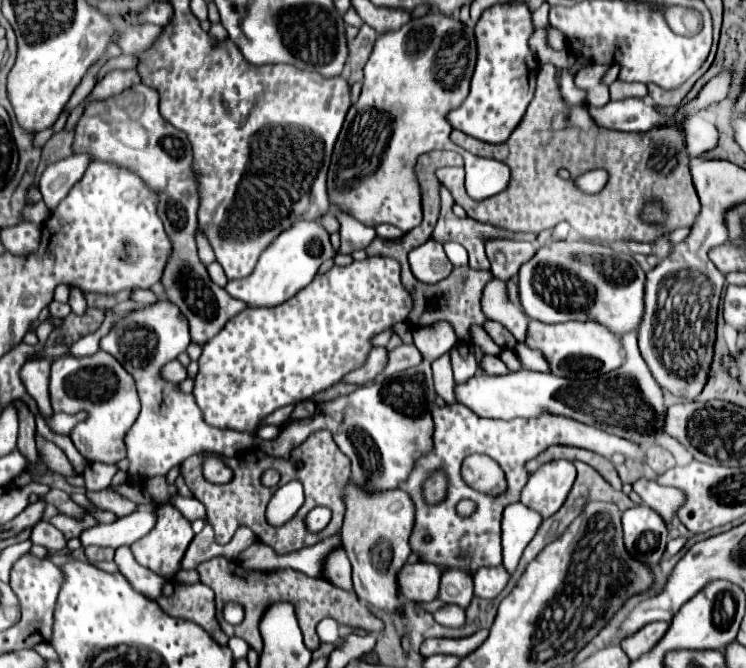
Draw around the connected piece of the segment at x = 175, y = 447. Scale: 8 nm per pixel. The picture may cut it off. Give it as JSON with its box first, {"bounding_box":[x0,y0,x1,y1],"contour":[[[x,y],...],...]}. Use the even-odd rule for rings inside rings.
{"bounding_box":[100,300,252,484],"contour":[[[158,300],[150,306],[144,308],[136,308],[130,314],[126,314],[124,318],[120,318],[110,332],[100,340],[100,348],[106,350],[108,354],[112,354],[136,380],[138,392],[140,392],[140,400],[142,400],[142,412],[138,416],[138,420],[134,422],[134,426],[130,428],[130,432],[126,434],[126,448],[128,448],[128,460],[130,460],[130,480],[134,484],[144,484],[144,480],[152,478],[152,476],[166,476],[166,472],[170,472],[170,468],[182,464],[186,458],[194,456],[194,454],[206,454],[202,460],[202,472],[204,476],[208,476],[208,480],[212,484],[226,484],[232,480],[232,470],[220,460],[220,456],[224,458],[232,458],[238,452],[244,452],[252,446],[252,432],[238,432],[238,430],[220,430],[214,426],[208,426],[202,416],[198,414],[198,406],[194,404],[192,398],[186,398],[186,394],[182,394],[178,390],[178,386],[164,382],[160,378],[160,368],[174,360],[180,352],[184,352],[190,344],[190,334],[188,334],[188,320],[186,316],[178,310],[176,304],[168,302],[168,300]]]}

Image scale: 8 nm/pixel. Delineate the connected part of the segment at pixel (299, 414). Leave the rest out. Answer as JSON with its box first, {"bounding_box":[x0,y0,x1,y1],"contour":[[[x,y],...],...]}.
{"bounding_box":[286,402,316,424],"contour":[[[300,402],[300,404],[294,408],[294,412],[290,414],[290,418],[288,418],[288,422],[286,422],[286,424],[290,424],[292,420],[296,422],[296,420],[310,418],[310,416],[314,414],[314,410],[316,410],[316,404],[312,404],[312,402]]]}

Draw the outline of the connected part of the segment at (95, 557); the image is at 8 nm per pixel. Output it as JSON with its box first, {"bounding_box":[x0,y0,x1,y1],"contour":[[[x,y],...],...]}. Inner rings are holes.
{"bounding_box":[84,546,114,562],"contour":[[[86,546],[84,548],[88,562],[110,562],[114,558],[112,548],[98,548],[98,546]]]}

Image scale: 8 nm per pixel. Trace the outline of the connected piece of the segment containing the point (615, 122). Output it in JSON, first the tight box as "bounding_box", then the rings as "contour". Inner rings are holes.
{"bounding_box":[588,98,668,132],"contour":[[[640,98],[608,102],[602,108],[588,106],[588,114],[600,128],[622,132],[646,132],[668,120],[668,116],[662,116],[654,106],[648,106]]]}

